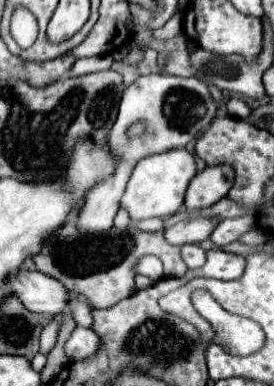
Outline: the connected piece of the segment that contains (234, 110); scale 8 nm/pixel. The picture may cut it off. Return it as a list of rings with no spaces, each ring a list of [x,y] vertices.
[[[231,98],[231,100],[227,102],[227,112],[229,112],[229,116],[235,116],[235,118],[245,120],[245,118],[251,114],[251,108],[249,108],[243,100]]]

